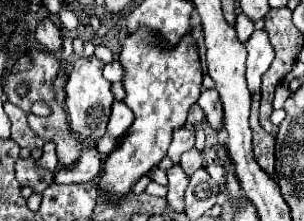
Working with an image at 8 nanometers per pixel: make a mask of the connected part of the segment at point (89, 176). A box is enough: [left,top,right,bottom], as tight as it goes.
[53,140,101,184]

